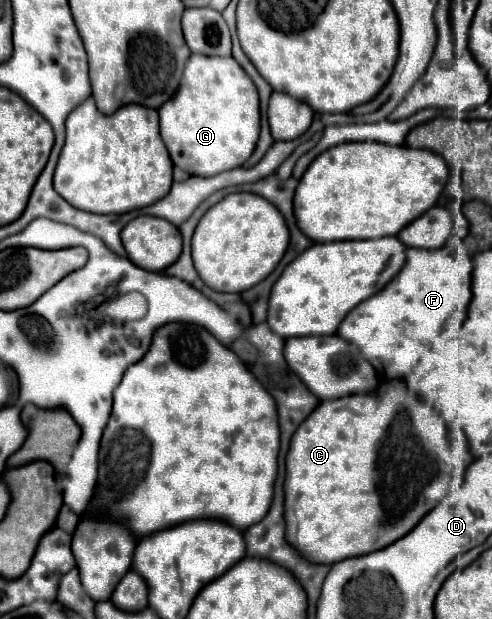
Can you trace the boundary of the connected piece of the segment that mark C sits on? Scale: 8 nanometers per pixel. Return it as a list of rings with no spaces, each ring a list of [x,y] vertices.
[[[394,380],[394,392],[376,390],[374,394],[320,402],[292,436],[286,454],[284,518],[288,520],[288,540],[314,564],[334,564],[390,546],[444,498],[452,478],[452,468],[446,462],[448,454],[446,424],[402,380]]]

